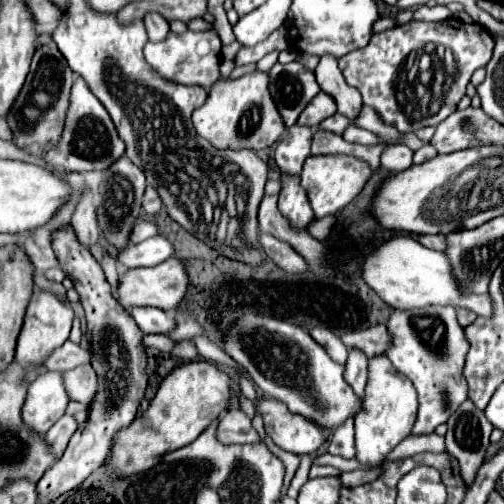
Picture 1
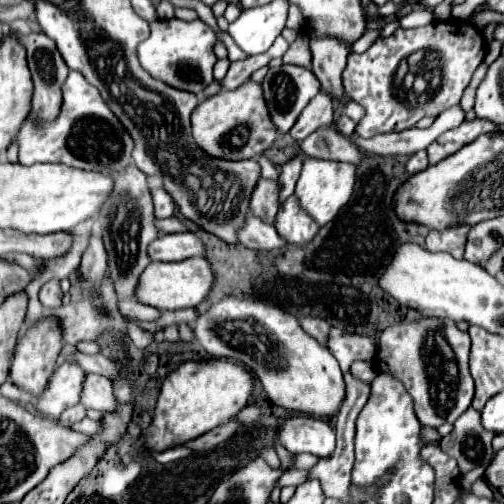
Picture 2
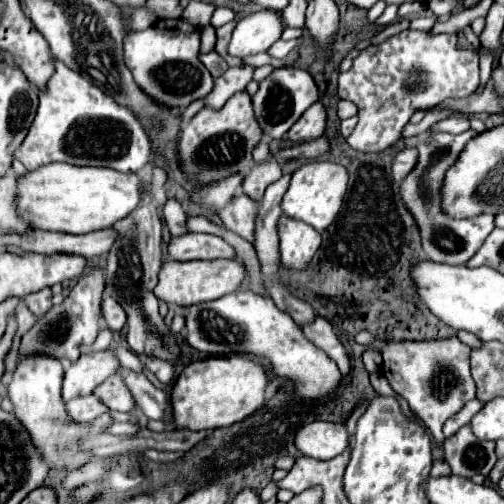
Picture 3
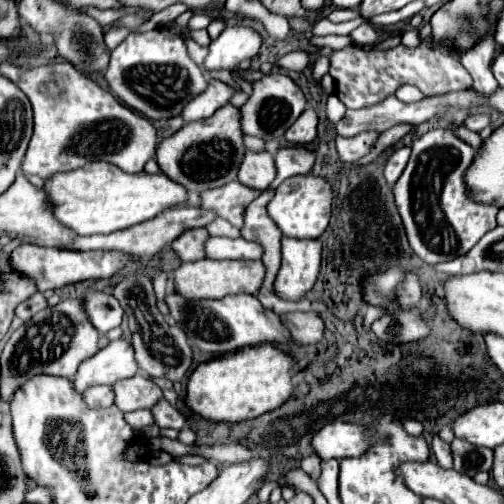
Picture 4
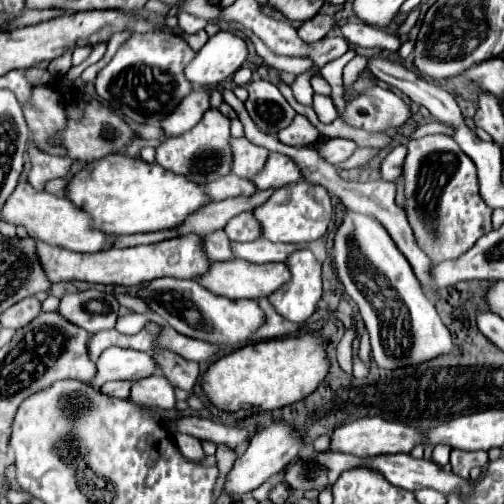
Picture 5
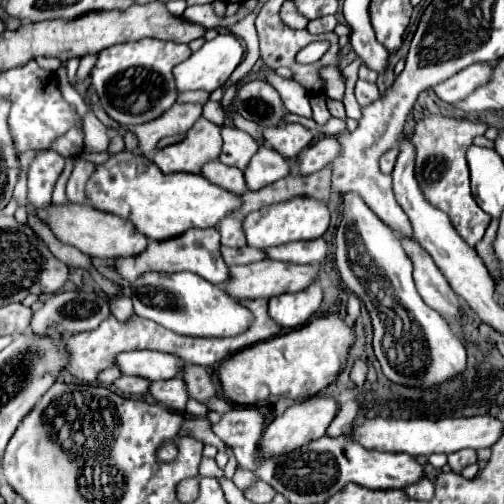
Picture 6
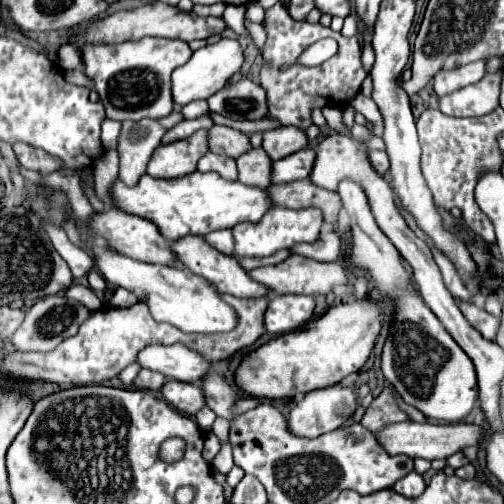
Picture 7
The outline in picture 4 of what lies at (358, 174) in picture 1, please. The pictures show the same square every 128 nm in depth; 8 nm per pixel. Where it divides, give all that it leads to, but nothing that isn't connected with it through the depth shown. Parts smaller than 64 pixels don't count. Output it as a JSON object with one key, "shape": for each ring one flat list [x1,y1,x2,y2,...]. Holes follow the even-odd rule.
{"shape":[[314,174,292,176,276,188,276,194,268,204,268,214,278,224,282,234,286,234,286,236,318,238,330,222,332,198,334,198,334,190,332,190,332,184,326,178,314,176]]}

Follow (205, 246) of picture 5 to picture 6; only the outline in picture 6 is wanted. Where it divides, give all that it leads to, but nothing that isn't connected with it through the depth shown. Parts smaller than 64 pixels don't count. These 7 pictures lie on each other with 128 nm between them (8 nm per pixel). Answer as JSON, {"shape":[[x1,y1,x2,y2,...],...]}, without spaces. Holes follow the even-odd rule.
{"shape":[[220,246,220,254,224,258,224,262,228,266,234,264,250,264,250,262,258,262,264,260,266,254,262,250,256,250,252,246,244,246,244,248,228,248,228,246]]}

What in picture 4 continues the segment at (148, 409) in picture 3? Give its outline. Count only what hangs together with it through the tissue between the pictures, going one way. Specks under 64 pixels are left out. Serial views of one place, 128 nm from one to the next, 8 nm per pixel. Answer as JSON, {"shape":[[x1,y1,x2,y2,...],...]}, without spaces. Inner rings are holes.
{"shape":[[160,398,150,412,154,416,156,426,160,426,160,428,176,428,176,430,180,430,180,428,186,426,186,418,166,398]]}

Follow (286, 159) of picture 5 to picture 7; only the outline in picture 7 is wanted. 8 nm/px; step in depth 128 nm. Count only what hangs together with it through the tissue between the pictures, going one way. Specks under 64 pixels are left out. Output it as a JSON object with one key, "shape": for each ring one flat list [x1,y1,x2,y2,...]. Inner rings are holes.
{"shape":[[254,148,242,154,238,160,238,180,246,186,268,188,272,176,272,160,264,152,264,148]]}

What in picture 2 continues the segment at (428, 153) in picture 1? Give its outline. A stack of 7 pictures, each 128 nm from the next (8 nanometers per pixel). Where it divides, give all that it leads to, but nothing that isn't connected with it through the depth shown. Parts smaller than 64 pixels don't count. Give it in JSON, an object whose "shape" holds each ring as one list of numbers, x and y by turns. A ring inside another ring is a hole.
{"shape":[[420,150,416,152,416,154,410,156,408,160,408,174,416,174,416,172,420,172,420,170,424,170,428,167,428,156,426,150]]}

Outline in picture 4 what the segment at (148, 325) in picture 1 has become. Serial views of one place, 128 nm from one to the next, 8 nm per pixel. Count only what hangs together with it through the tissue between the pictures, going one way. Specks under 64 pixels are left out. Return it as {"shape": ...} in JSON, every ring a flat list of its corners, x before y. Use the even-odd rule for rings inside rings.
{"shape":[[90,292,84,298,86,304,86,312,94,324,94,328,104,334,112,328,118,328,122,322,122,308,118,304,118,300,112,294,104,294,104,292]]}

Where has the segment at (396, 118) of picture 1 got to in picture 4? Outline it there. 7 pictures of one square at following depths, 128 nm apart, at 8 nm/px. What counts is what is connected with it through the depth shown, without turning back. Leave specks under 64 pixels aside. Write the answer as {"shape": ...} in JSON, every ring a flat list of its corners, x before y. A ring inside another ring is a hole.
{"shape":[[430,38,418,48,408,48,404,44,388,50,364,50,360,46,348,46,344,50,320,48,320,54,332,58,330,74,336,80,336,96,350,108,368,108,372,104,380,104,384,98,394,96,402,84,412,84,426,96,472,88,472,76,460,64,460,60,442,54,442,50],[366,130,366,132,360,132,358,136,352,136,352,138,338,136,336,150,344,162,356,162,374,148,378,136,380,136,380,132,376,132,376,130]]}

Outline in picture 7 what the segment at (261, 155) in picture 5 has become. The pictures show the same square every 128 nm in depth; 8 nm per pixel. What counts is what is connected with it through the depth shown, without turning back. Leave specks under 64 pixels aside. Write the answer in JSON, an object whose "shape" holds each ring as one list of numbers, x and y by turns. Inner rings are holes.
{"shape":[[216,124,208,130,208,134,210,134,210,150,214,154,228,156,228,158,238,158,244,152,252,150,248,134,244,134,240,130]]}

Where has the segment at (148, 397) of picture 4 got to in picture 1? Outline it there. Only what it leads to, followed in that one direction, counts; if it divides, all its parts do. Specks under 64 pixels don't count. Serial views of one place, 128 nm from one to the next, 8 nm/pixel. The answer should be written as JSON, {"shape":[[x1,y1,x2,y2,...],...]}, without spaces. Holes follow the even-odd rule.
{"shape":[[82,364,72,370,66,370,62,372,62,380,70,400,76,400,84,406,90,404,92,396,96,394,96,374,92,372,92,366]]}

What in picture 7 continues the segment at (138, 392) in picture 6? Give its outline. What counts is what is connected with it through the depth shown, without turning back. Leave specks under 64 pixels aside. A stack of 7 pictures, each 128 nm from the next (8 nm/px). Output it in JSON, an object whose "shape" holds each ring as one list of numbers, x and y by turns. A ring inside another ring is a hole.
{"shape":[[140,370,138,376,134,378,134,386,138,390,150,390,150,392,158,392,160,384,164,384,164,376,156,374,156,372,148,372,148,370]]}

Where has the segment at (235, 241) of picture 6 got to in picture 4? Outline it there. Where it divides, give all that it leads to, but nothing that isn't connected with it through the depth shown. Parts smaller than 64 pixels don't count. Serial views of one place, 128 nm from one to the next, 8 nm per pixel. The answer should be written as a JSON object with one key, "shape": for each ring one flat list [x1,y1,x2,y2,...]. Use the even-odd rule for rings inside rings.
{"shape":[[268,188,246,208,244,228,242,228,244,240,258,242,264,248,260,260,266,268,264,286,270,292,274,292,274,278,280,268,280,238,282,238,282,232,278,232,276,222,272,222,272,218,266,212,266,204,272,200,272,196,274,196,274,188]]}

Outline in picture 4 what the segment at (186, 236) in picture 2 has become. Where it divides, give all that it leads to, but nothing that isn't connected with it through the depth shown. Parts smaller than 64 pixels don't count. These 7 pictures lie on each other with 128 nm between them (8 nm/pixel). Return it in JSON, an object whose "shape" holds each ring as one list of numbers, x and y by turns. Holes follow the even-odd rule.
{"shape":[[210,236,204,242,206,258,212,260,260,260,262,248,244,238,214,238]]}

